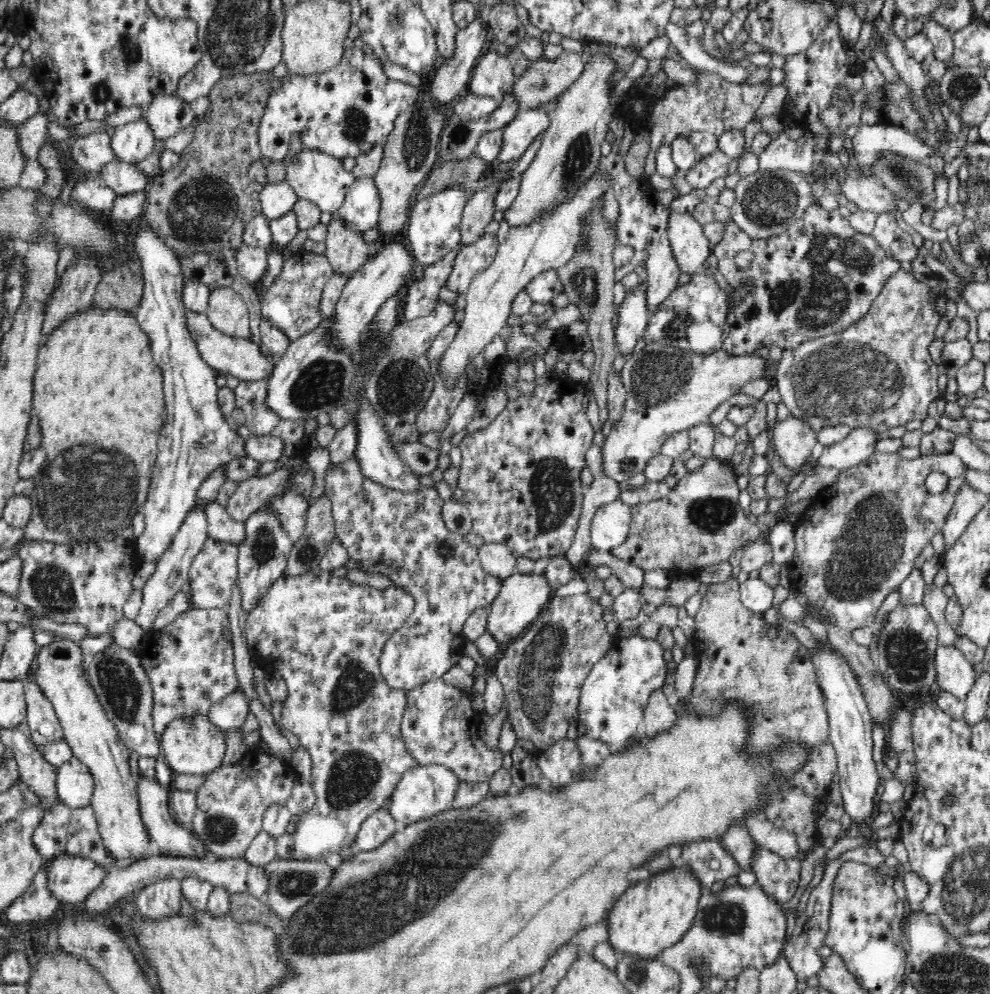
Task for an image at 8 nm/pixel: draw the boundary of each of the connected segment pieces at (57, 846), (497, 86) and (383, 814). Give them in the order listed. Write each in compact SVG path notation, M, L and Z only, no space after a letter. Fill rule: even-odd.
M58 801L32 833L31 841L39 849L44 862L65 853L67 847L67 826L71 808Z
M490 52L476 64L470 78L469 93L501 102L514 87L514 70L504 55Z
M384 808L372 813L362 824L356 836L357 851L377 849L384 841L396 833L395 820Z

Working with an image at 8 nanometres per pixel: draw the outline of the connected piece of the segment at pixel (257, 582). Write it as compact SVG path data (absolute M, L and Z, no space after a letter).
M269 502L262 504L261 508L244 522L246 537L238 542L237 559L238 582L242 595L242 608L247 614L259 603L268 588L284 575L288 566L288 558L292 552L294 542L289 539L288 532L284 531L278 523L277 516L270 511Z

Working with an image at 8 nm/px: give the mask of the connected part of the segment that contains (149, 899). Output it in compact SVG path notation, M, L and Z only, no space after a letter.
M162 879L149 884L134 895L134 901L140 916L172 917L182 908L180 881Z

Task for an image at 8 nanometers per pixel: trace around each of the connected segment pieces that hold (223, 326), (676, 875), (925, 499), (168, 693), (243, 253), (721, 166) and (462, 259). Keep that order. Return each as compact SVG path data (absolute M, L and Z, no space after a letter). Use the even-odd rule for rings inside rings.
M228 286L214 289L205 315L212 327L231 337L251 340L249 308L243 297Z
M674 864L646 880L636 882L608 912L606 923L613 950L620 954L639 955L641 958L659 956L664 948L679 943L692 926L698 912L700 895L704 891L687 864Z
M874 452L871 457L866 461L856 464L855 467L844 469L840 471L840 474L836 476L836 480L832 481L827 488L822 488L820 493L812 500L804 503L801 506L801 517L796 523L796 552L794 552L794 558L789 563L791 586L798 592L804 593L807 600L817 607L825 609L828 614L834 617L836 626L840 629L846 629L850 632L854 630L862 630L862 628L872 627L875 623L874 614L880 608L884 599L896 589L899 588L901 582L906 580L907 576L910 576L914 569L915 560L922 554L926 544L930 542L937 533L940 533L945 526L946 520L950 515L950 511L954 508L956 502L956 496L958 492L964 488L967 483L966 477L966 465L962 460L954 453L937 454L920 456L911 460L902 459L898 457L896 453L880 453ZM930 472L942 472L948 476L947 488L944 492L939 494L932 494L928 492L924 482Z
M190 609L178 615L173 622L160 631L145 634L136 650L141 665L148 673L153 688L152 720L154 732L159 736L174 719L206 715L213 704L221 702L238 689L235 673L233 643L231 642L231 622L226 609Z
M240 244L234 250L238 272L250 283L257 286L268 268L268 250Z
M717 149L713 154L701 157L692 169L688 170L685 178L694 190L705 189L716 180L725 177L728 173L731 159L724 152Z
M484 233L476 242L464 245L455 255L452 272L445 281L455 294L468 293L471 280L494 260L499 242L496 234Z

